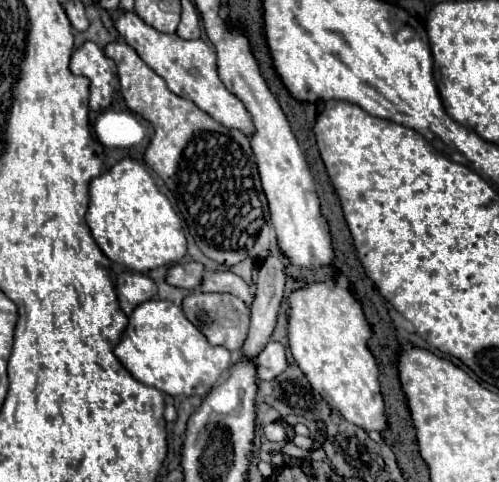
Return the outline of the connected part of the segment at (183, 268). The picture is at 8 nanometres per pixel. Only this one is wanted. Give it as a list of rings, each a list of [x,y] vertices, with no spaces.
[[[196,261],[178,263],[178,265],[172,265],[172,267],[170,267],[166,281],[168,281],[170,285],[196,291],[196,289],[200,289],[200,285],[202,285],[204,271],[206,271],[204,265],[202,265],[202,263],[196,263]]]

